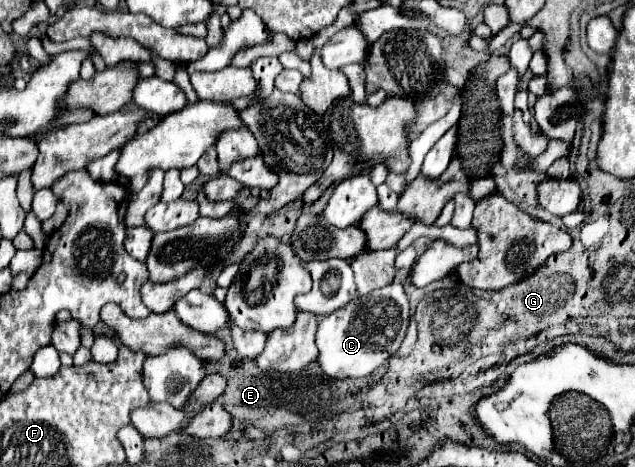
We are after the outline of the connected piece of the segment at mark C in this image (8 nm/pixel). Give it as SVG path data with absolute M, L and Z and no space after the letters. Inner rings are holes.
M399 278L383 288L359 296L319 320L317 364L331 378L363 378L383 366L401 346L409 324L409 302Z

